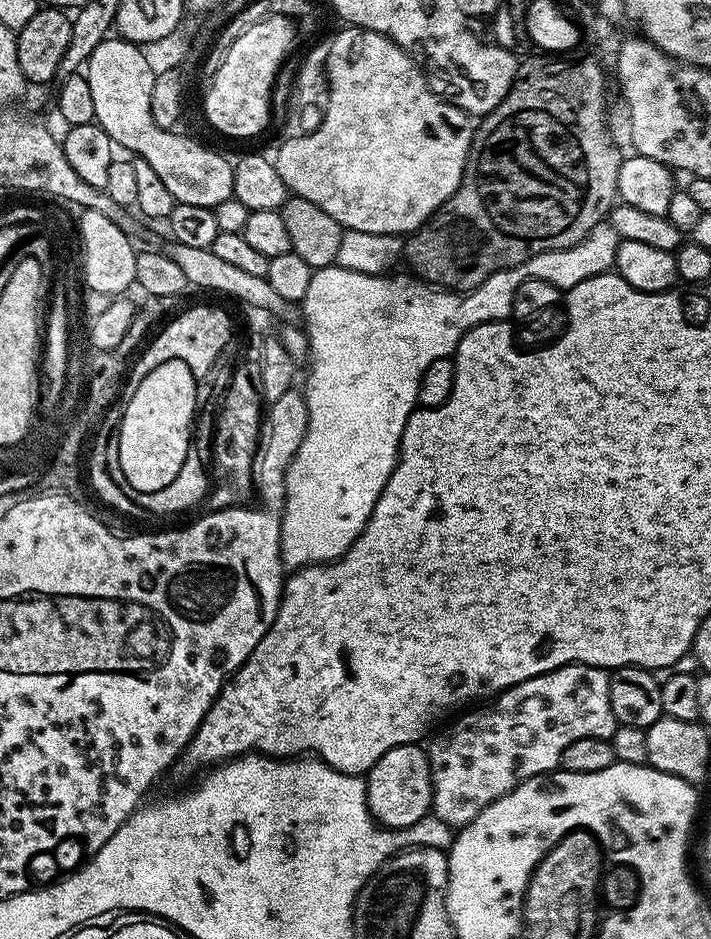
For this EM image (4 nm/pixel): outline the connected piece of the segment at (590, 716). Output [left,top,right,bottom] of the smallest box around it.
[426,664,618,830]

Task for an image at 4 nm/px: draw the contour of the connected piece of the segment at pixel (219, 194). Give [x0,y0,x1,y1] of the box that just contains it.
[86,39,233,209]

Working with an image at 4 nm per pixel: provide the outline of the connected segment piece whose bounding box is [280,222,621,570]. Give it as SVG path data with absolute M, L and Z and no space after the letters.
M605 222L582 242L562 250L538 254L518 266L495 272L486 278L484 284L463 294L437 290L411 275L354 274L354 270L339 266L315 269L310 278L310 290L306 290L302 301L302 324L308 334L310 353L310 363L306 368L308 381L302 384L308 407L308 429L286 478L288 494L280 526L280 559L283 567L295 570L307 568L310 564L327 564L338 560L360 537L360 531L368 525L370 514L396 468L400 439L410 414L418 407L418 386L430 362L445 359L469 328L491 320L508 320L512 316L514 290L518 290L522 282L530 278L542 278L542 282L550 282L555 288L567 290L578 286L578 282L609 271L616 263L620 242L621 238L611 223Z

